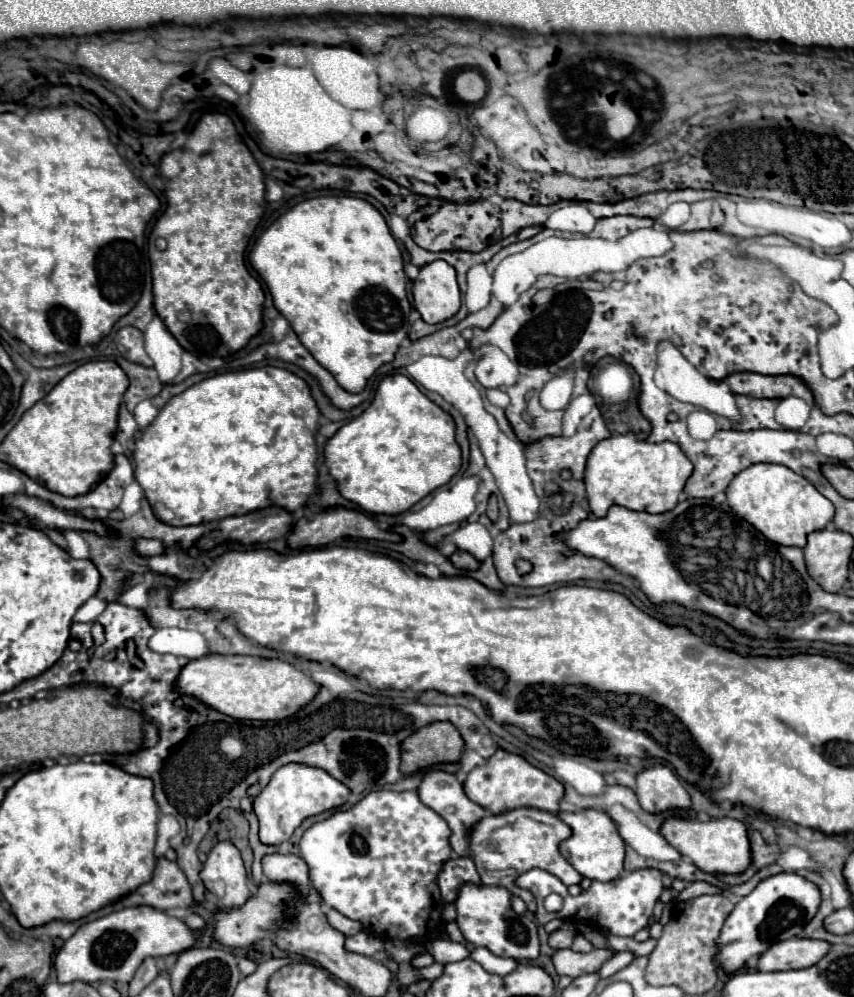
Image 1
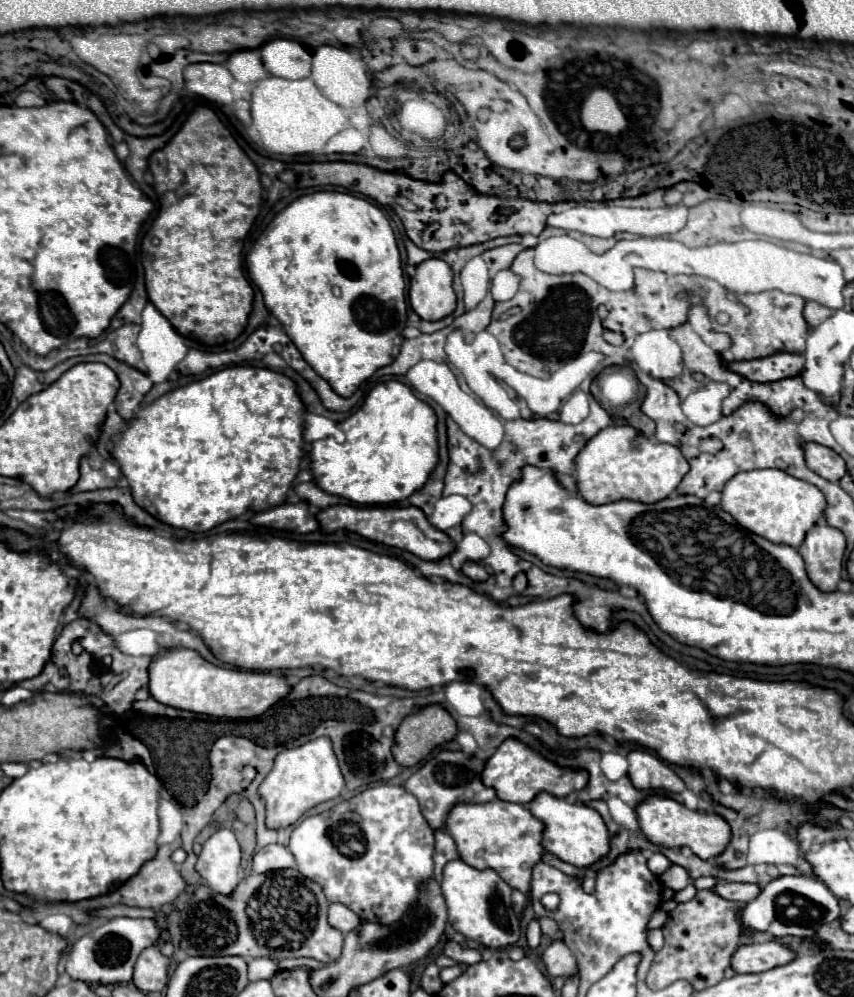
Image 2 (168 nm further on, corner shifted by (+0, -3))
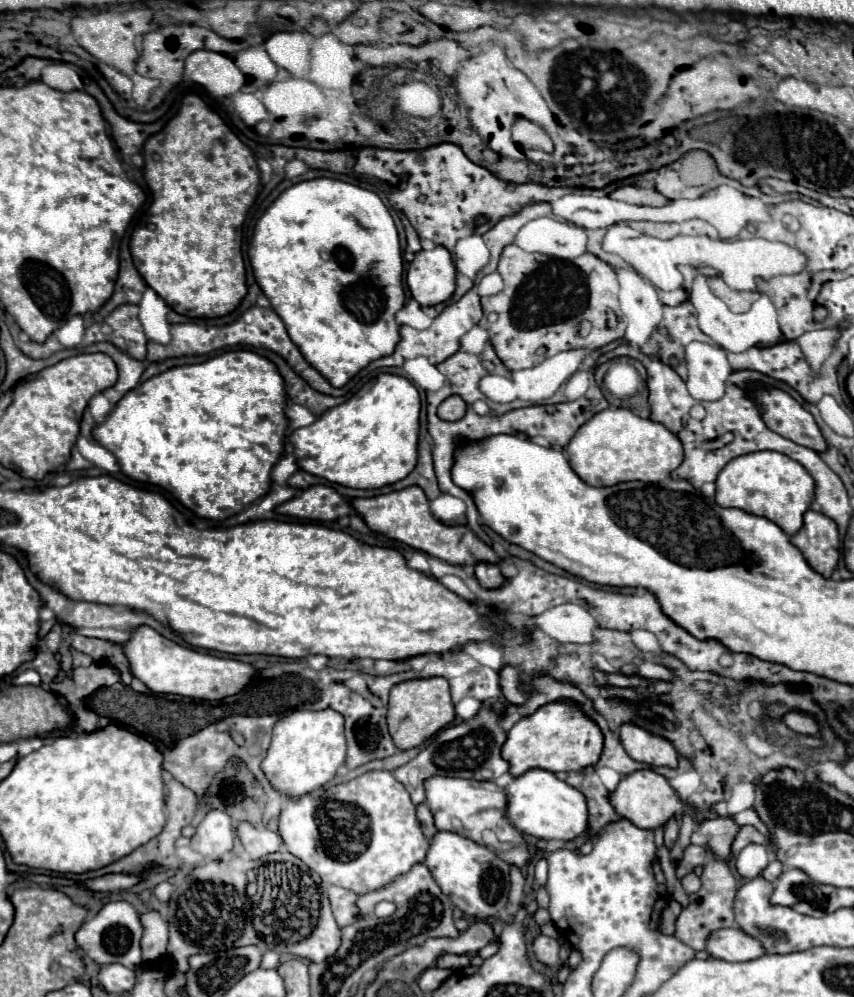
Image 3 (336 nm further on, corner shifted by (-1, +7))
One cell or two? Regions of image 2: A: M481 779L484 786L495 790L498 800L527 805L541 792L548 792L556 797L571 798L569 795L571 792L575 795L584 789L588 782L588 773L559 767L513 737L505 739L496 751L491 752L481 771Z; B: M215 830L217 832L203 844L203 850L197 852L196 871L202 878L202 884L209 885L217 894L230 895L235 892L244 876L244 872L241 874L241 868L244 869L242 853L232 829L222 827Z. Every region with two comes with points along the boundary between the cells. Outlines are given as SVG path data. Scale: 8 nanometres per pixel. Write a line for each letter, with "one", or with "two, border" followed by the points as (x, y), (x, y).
A: one
B: one

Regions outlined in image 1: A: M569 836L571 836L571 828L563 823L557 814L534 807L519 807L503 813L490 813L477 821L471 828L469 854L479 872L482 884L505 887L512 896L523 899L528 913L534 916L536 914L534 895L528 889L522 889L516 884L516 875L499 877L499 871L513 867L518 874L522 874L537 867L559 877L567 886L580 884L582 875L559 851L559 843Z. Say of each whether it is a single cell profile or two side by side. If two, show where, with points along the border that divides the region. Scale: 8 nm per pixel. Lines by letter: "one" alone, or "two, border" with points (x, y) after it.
A: one

